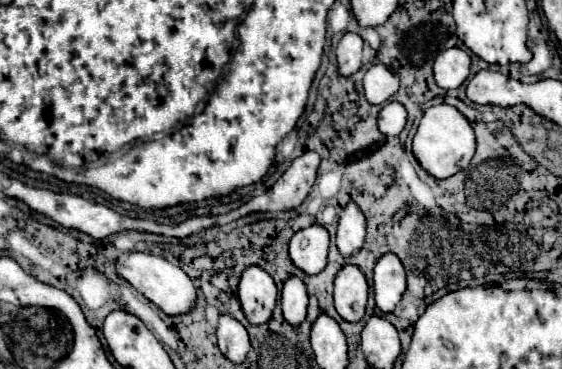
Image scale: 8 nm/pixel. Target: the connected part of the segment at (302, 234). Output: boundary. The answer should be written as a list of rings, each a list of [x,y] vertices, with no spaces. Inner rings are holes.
[[[319,224],[295,232],[289,242],[289,256],[293,264],[307,274],[317,274],[321,268],[325,268],[327,252],[329,232]]]

